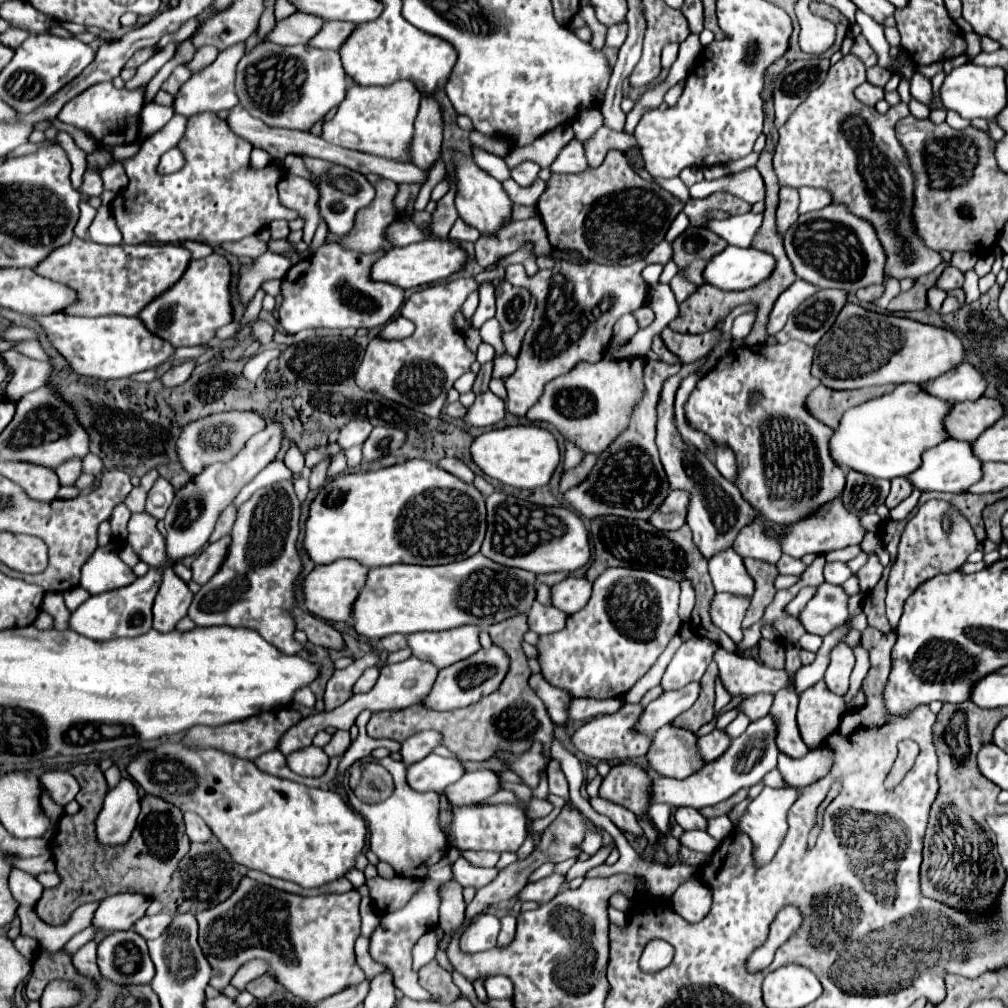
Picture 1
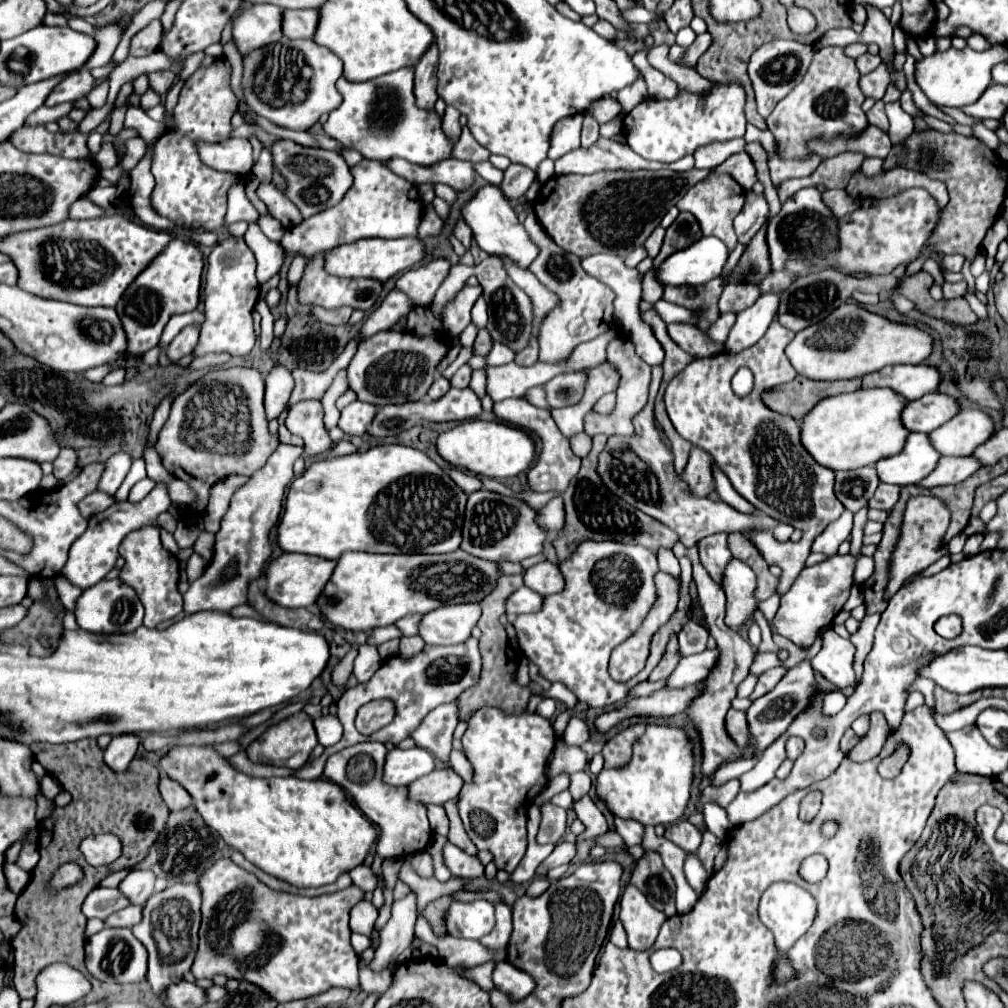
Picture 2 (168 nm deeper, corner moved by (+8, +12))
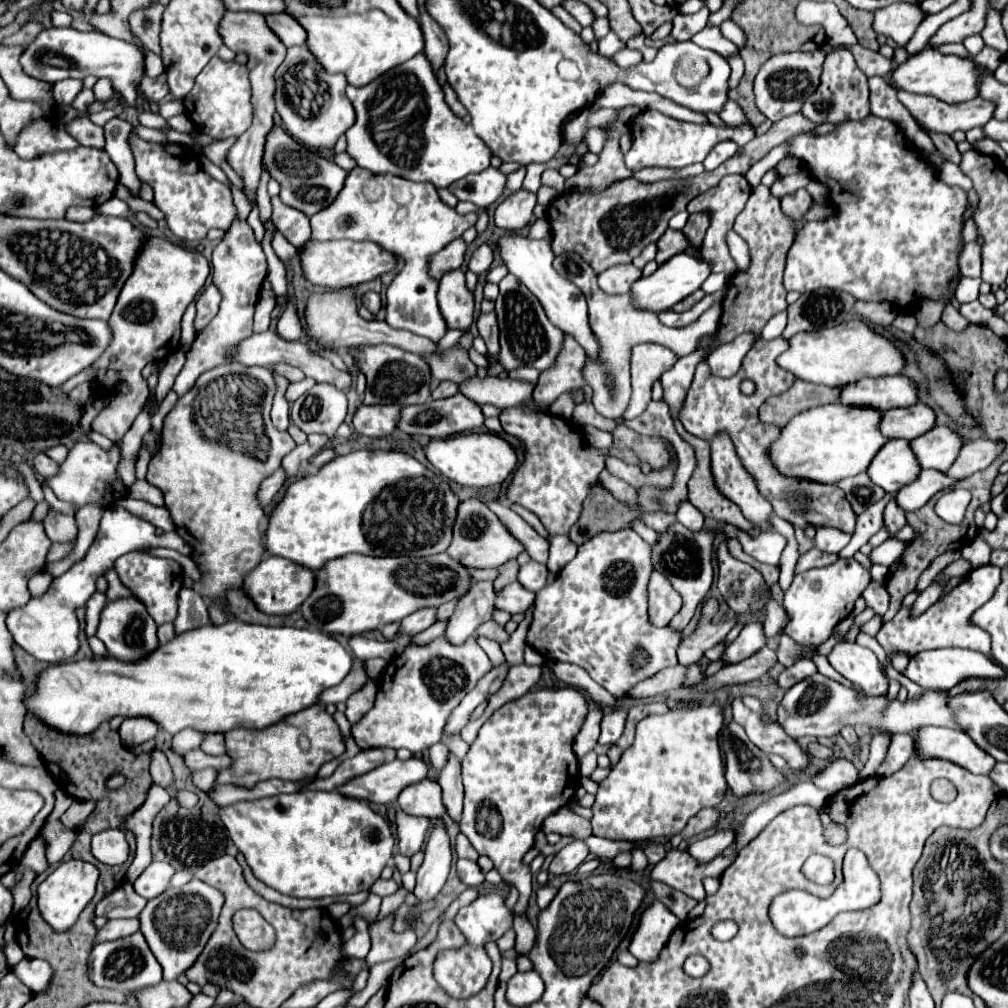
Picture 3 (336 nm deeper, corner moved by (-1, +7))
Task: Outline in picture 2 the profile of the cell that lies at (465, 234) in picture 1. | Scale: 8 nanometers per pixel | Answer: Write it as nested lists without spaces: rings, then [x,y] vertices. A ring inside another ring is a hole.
[[[458,220],[456,222],[456,226],[454,226],[454,236],[468,248],[470,246],[470,240],[472,240],[472,232],[470,232],[470,228],[466,226],[466,222],[464,220]]]

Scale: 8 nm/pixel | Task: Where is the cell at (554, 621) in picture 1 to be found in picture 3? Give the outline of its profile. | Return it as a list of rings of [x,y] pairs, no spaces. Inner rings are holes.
[[[509,583],[501,591],[497,591],[495,607],[509,611],[509,613],[525,613],[525,609],[529,609],[533,601],[535,601],[535,595],[525,591],[523,585]]]

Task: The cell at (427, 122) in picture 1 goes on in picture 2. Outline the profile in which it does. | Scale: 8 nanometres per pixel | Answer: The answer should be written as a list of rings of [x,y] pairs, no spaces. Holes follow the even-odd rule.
[[[432,44],[430,50],[416,64],[414,96],[416,96],[418,108],[432,110],[436,100],[438,100],[438,94],[436,94],[436,64],[438,64],[438,48],[436,48],[436,44]]]

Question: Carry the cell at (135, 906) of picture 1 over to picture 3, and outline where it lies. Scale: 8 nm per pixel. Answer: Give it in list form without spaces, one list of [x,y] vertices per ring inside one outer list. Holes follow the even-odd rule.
[[[151,863],[141,873],[141,877],[133,883],[133,889],[135,889],[137,895],[141,895],[145,899],[153,899],[169,887],[169,881],[171,881],[173,875],[175,875],[173,865],[169,865],[169,863]]]

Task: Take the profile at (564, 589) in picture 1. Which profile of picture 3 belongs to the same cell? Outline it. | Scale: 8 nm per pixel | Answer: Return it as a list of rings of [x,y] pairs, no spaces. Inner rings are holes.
[[[529,561],[529,563],[525,563],[525,565],[519,567],[517,581],[519,581],[525,589],[537,593],[541,587],[545,587],[545,581],[547,581],[547,567],[541,565],[541,563]]]

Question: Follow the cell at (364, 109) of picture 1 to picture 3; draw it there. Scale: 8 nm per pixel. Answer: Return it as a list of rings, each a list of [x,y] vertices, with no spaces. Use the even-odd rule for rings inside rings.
[[[425,51],[365,87],[349,85],[347,97],[357,113],[355,125],[345,133],[347,153],[367,171],[393,173],[445,189],[453,181],[489,167],[491,149],[473,133],[471,125],[447,109],[443,89]]]

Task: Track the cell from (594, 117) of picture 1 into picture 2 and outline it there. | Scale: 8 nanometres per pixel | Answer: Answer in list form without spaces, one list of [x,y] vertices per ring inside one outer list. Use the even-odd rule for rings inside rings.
[[[584,112],[582,116],[584,116],[584,122],[582,122],[582,146],[592,146],[596,142],[596,138],[598,138],[600,124],[588,112]]]

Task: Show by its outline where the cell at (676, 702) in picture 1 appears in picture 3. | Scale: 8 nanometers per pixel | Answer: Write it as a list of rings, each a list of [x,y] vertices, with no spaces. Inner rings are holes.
[[[753,621],[749,625],[743,627],[743,631],[739,633],[739,637],[727,647],[723,659],[727,659],[729,663],[739,663],[747,657],[751,657],[753,653],[757,653],[759,649],[763,649],[767,645],[767,637],[763,631],[761,621]]]

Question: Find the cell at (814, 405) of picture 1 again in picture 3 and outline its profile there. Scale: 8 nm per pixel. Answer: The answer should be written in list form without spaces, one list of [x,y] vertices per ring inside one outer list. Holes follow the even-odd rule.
[[[795,381],[785,393],[769,397],[759,409],[759,421],[765,425],[787,425],[797,413],[825,403],[837,403],[841,389],[805,381]]]

